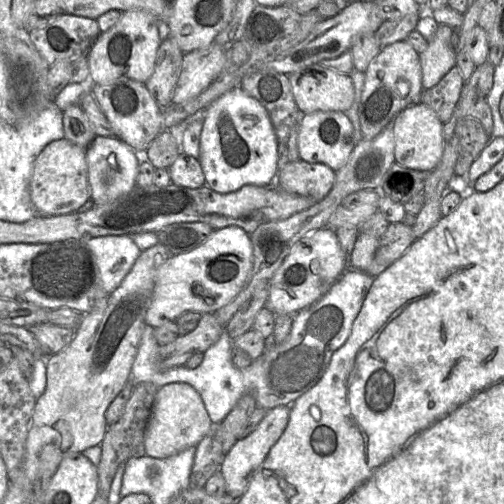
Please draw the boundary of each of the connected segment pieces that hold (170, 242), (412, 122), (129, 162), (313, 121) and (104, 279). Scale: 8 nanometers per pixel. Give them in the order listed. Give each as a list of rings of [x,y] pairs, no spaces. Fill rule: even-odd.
[[[203,222],[175,223],[157,234],[158,243],[166,247],[171,256],[188,253],[202,245],[214,229]]]
[[[413,103],[400,111],[391,122],[394,133],[395,162],[409,168],[432,171],[441,161],[444,150],[443,126],[428,105]]]
[[[95,136],[86,149],[86,160],[91,201],[95,205],[111,203],[136,187],[141,156],[117,137]]]
[[[316,111],[304,115],[298,136],[300,159],[308,163],[324,163],[337,171],[346,164],[354,147],[353,125],[344,112]]]
[[[125,235],[91,237],[86,239],[86,244],[98,268],[101,287],[107,294],[120,286],[142,252]]]

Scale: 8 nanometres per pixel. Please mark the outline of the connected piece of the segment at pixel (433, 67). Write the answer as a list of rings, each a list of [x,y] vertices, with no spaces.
[[[439,24],[434,36],[428,40],[427,48],[420,53],[423,89],[435,86],[456,66],[457,51],[451,44],[453,32],[449,26]]]

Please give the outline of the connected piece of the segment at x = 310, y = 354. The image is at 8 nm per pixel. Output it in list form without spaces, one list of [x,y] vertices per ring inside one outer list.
[[[348,267],[316,303],[293,316],[291,331],[284,342],[268,345],[263,355],[244,369],[232,364],[230,351],[233,340],[224,330],[218,341],[203,353],[203,362],[196,369],[180,366],[160,371],[157,368],[160,345],[155,339],[153,328],[145,327],[128,382],[133,386],[150,382],[158,388],[171,383],[191,385],[201,396],[214,427],[222,423],[240,398],[248,392],[254,394],[258,408],[270,410],[277,406],[290,406],[317,384],[333,354],[348,340],[373,280],[374,277],[367,272]]]

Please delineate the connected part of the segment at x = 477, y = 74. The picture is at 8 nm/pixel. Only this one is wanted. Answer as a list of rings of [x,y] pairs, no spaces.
[[[486,61],[476,66],[464,83],[453,116],[462,118],[473,116],[483,124],[486,132],[492,135],[493,118],[488,96],[493,87],[495,66]]]

